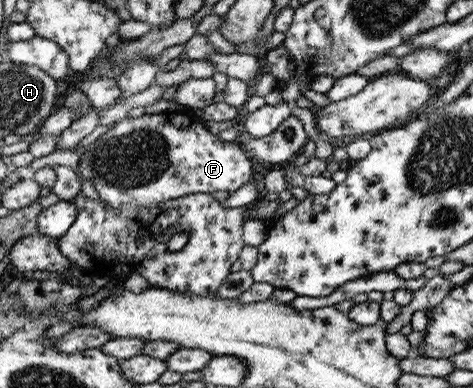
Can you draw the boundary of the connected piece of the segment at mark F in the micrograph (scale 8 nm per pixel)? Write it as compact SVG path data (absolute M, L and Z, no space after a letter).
M181 111L176 113L161 112L153 115L143 114L133 118L125 117L121 121L114 123L106 132L84 147L84 152L79 156L78 171L76 173L83 179L89 179L102 201L109 204L112 208L117 208L119 211L136 211L137 208L142 208L143 206L154 206L164 201L174 200L194 193L211 194L213 191L221 191L227 194L233 192L252 178L252 167L251 160L244 154L240 142L220 141L216 135L212 135L207 130L201 120L193 115L188 116L187 112Z

